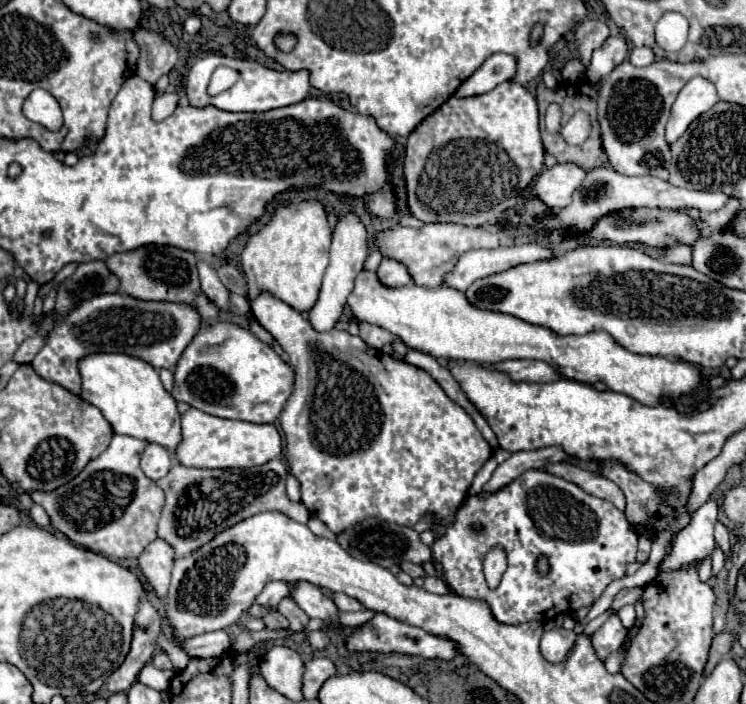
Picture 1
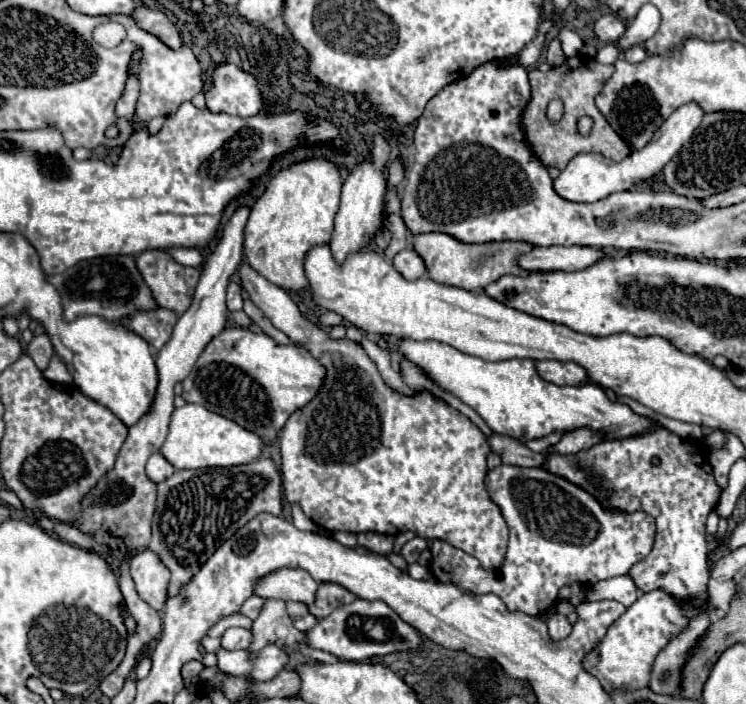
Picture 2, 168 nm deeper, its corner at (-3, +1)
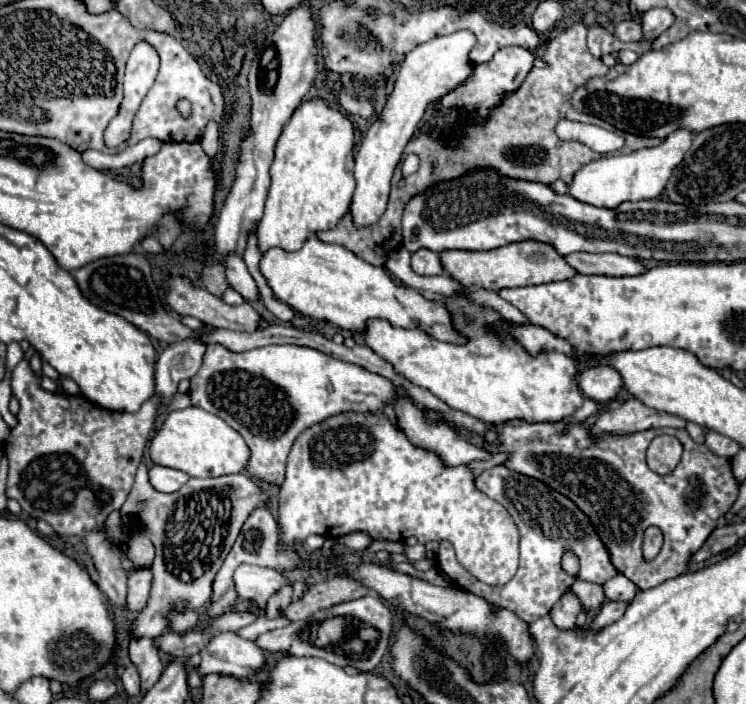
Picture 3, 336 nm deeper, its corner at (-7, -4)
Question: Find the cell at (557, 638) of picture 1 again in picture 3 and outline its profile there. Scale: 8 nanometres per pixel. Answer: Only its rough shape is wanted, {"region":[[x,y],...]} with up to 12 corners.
{"region":[[567,591],[551,609],[561,631],[573,631],[579,599]]}

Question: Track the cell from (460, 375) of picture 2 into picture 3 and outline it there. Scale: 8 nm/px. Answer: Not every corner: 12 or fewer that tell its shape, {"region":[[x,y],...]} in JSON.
{"region":[[465,297],[467,345],[367,321],[367,347],[449,407],[495,427],[583,405],[567,355],[529,357]]}

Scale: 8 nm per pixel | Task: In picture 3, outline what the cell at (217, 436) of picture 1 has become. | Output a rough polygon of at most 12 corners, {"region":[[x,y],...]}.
{"region":[[199,407],[171,411],[149,449],[189,477],[241,473],[245,439]]}

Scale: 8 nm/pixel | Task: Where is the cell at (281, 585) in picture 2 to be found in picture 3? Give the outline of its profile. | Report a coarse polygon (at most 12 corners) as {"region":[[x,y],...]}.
{"region":[[237,567],[239,597],[263,609],[281,587],[291,585],[279,571]]}

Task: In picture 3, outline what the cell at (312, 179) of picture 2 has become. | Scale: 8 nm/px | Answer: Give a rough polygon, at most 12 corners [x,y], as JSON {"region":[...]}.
{"region":[[301,103],[275,147],[261,253],[333,229],[355,191],[353,125]]}

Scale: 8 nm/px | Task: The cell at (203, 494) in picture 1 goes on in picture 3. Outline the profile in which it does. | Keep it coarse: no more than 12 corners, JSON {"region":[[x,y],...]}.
{"region":[[145,463],[121,507],[157,553],[131,627],[199,611],[267,491],[247,471],[167,495]]}

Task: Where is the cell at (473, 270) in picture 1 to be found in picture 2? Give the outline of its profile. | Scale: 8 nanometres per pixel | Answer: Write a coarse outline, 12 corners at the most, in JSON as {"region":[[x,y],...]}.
{"region":[[533,248],[519,258],[531,272],[583,270],[603,260],[601,248]]}

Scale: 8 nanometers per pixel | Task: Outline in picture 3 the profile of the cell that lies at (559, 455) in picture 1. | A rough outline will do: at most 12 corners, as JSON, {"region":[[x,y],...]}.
{"region":[[637,399],[603,413],[591,435],[631,435],[653,427],[685,427],[675,415]]}

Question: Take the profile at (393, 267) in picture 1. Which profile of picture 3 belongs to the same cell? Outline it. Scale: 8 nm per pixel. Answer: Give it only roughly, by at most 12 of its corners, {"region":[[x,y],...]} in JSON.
{"region":[[419,249],[411,255],[417,275],[443,275],[439,253]]}

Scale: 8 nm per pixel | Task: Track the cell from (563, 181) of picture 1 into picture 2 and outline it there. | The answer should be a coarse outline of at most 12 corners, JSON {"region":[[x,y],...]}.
{"region":[[677,108],[621,162],[577,154],[555,180],[571,202],[597,202],[657,176],[703,110]]}

